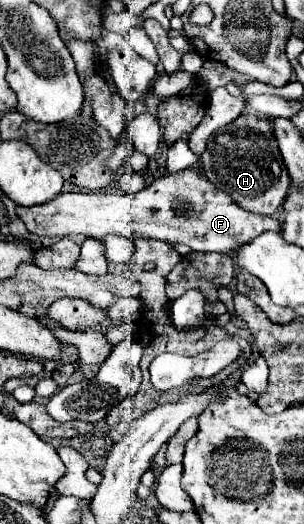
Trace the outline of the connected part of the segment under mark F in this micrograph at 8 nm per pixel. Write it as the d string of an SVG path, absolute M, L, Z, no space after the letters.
M191 165L179 173L167 173L165 166L160 166L158 174L151 185L135 195L61 193L59 197L43 205L19 207L17 215L31 233L41 237L67 237L75 233L99 241L103 241L107 235L121 235L127 239L153 237L167 243L185 243L193 251L203 253L233 253L235 247L251 241L255 235L271 229L281 229L279 221L275 221L273 217L251 217L251 213L243 213L243 209L237 209L227 193L215 189L205 175L199 175L197 165Z

